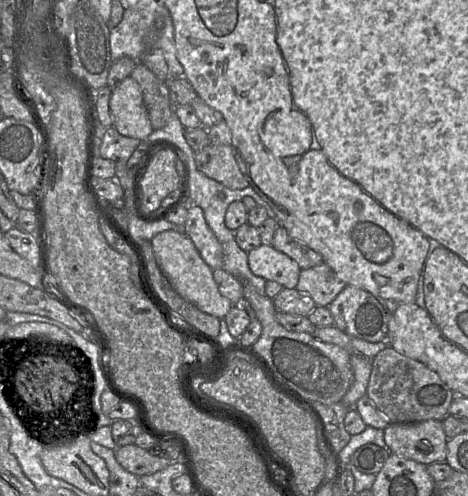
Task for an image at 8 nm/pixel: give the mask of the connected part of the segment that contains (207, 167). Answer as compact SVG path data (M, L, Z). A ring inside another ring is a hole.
M210 143L194 153L198 170L207 177L233 190L241 190L249 186L240 170L232 145Z

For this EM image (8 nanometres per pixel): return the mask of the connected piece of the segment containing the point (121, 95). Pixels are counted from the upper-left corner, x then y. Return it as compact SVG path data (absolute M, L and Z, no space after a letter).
M131 76L112 89L109 106L113 126L120 134L145 140L154 131L141 87Z

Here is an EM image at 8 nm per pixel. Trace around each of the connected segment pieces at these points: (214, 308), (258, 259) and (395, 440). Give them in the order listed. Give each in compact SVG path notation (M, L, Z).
M167 230L156 234L151 243L158 266L177 293L199 310L224 319L233 305L219 292L213 278L213 270L201 258L190 237L184 232Z
M261 244L248 252L248 264L251 271L266 281L275 281L284 288L296 288L301 268L288 255L273 246Z
M440 420L388 423L384 441L390 453L424 465L446 460L448 439Z

